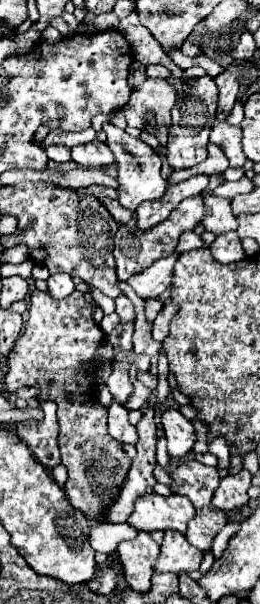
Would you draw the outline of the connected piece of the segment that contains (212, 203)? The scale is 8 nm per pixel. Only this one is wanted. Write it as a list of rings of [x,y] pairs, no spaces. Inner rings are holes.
[[[202,194],[204,206],[206,206],[206,216],[204,216],[204,228],[212,234],[226,234],[234,232],[238,228],[236,218],[232,216],[230,210],[230,200],[228,198],[216,198],[214,194]]]

